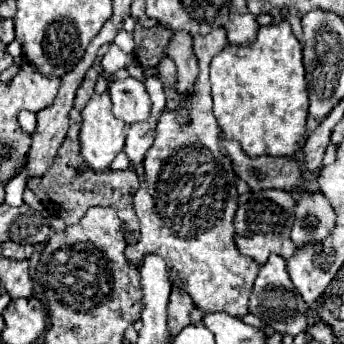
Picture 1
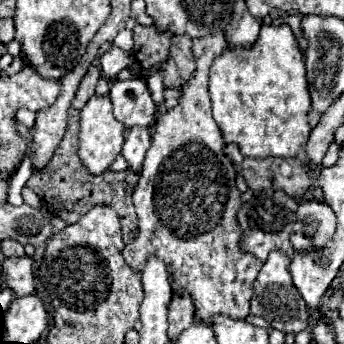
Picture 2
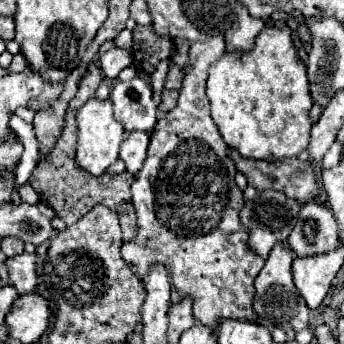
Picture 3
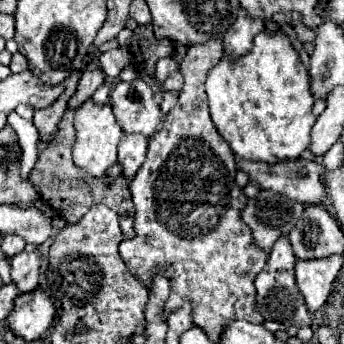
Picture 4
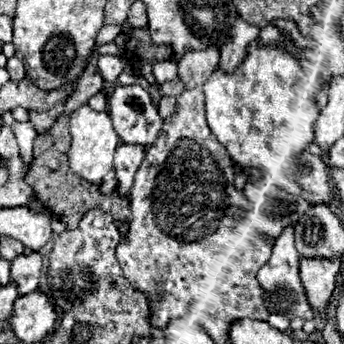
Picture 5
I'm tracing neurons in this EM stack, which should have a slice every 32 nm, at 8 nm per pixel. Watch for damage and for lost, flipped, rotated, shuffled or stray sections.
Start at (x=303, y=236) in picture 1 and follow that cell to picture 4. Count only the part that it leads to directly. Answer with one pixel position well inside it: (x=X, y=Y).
(x=318, y=236)

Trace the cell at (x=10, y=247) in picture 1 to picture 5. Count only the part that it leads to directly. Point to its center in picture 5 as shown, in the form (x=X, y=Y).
(x=10, y=250)

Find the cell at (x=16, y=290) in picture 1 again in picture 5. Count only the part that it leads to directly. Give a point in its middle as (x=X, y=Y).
(x=27, y=270)

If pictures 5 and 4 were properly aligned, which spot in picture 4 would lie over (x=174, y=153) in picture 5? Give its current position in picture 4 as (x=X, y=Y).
(x=176, y=148)

